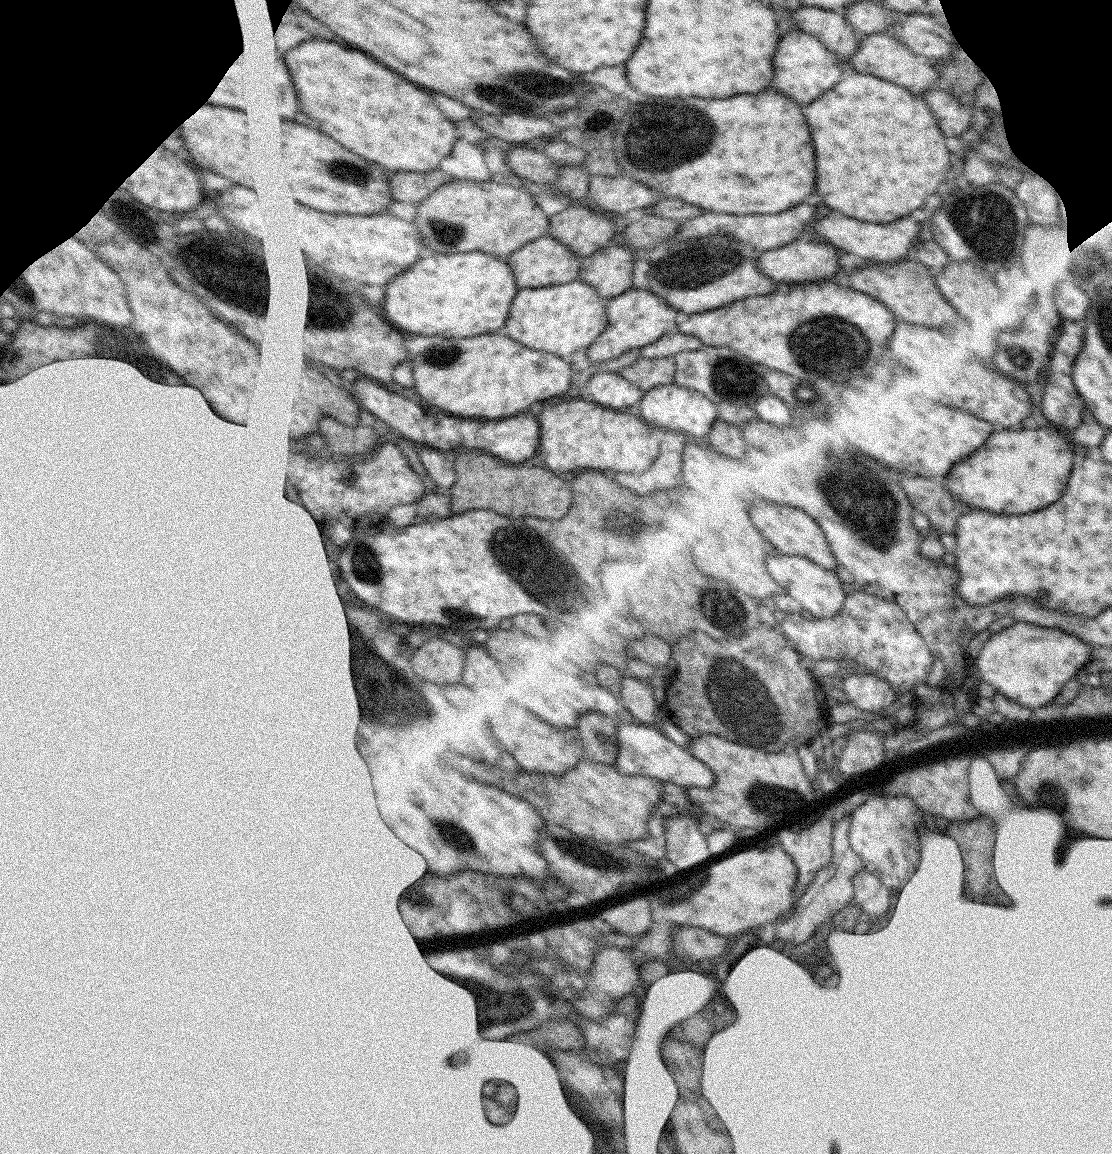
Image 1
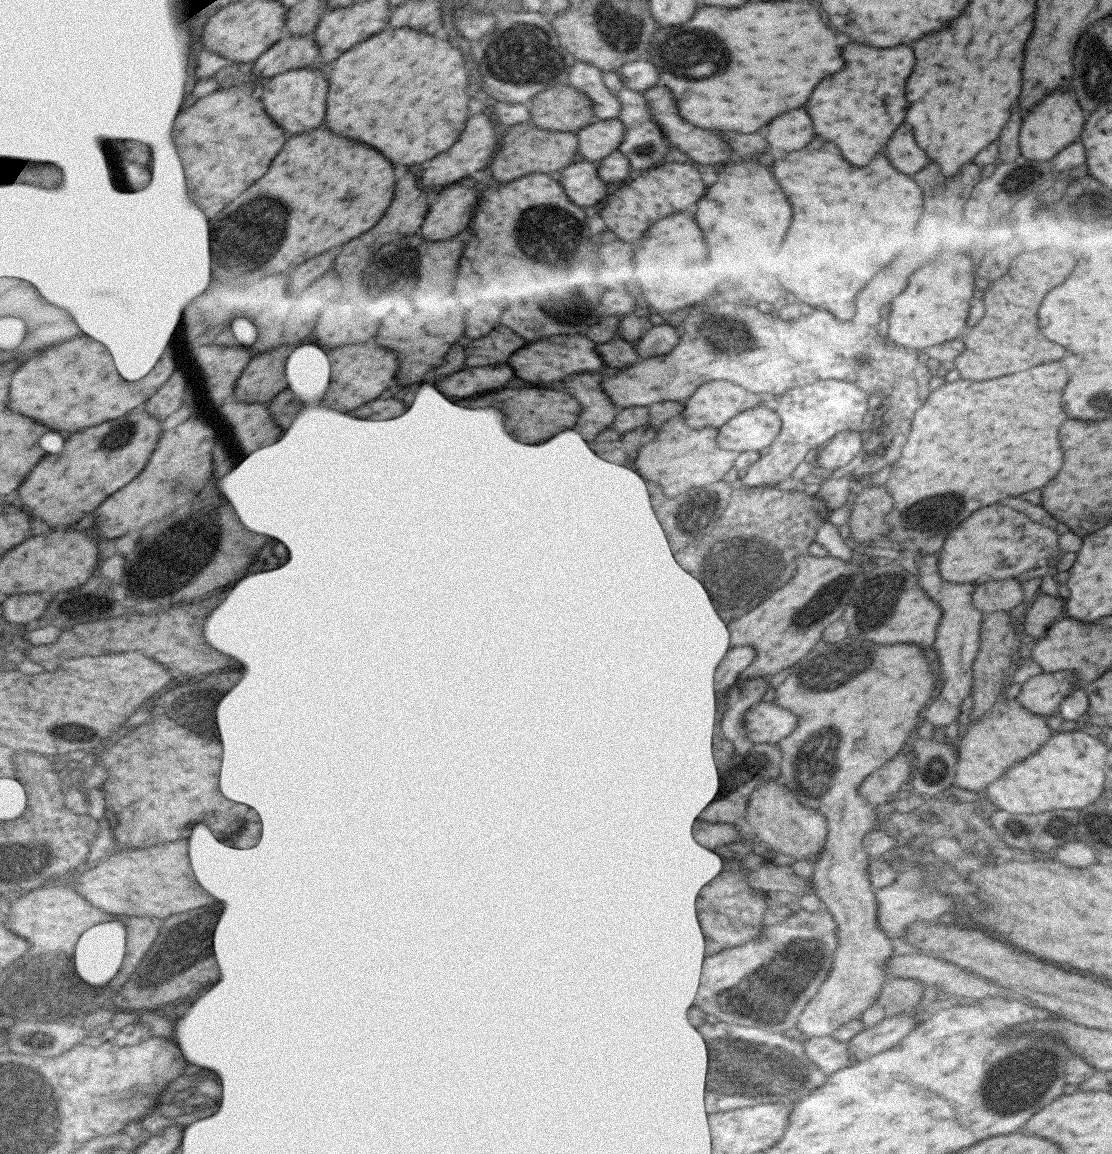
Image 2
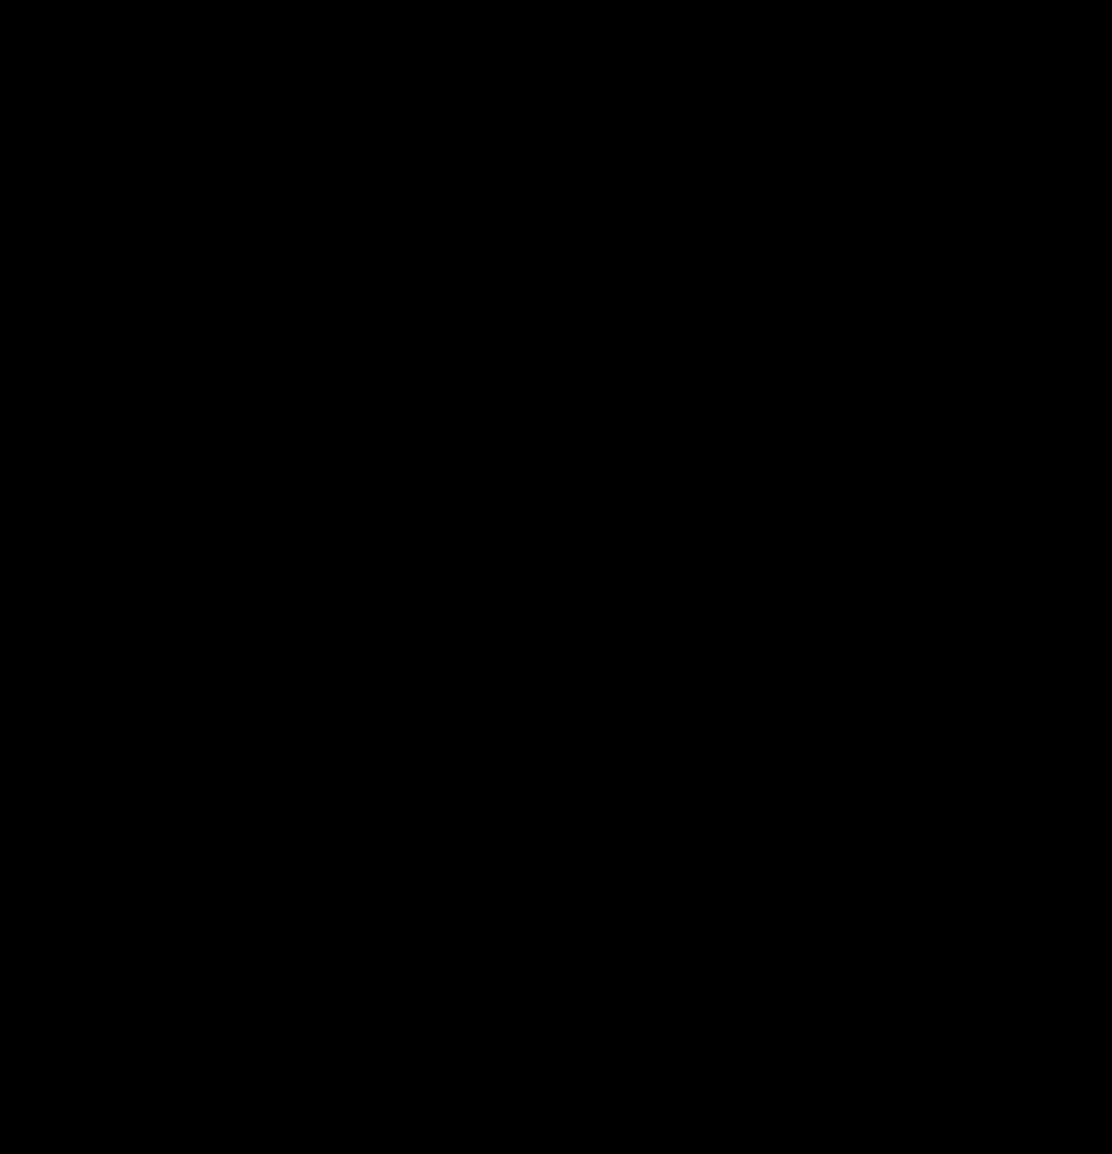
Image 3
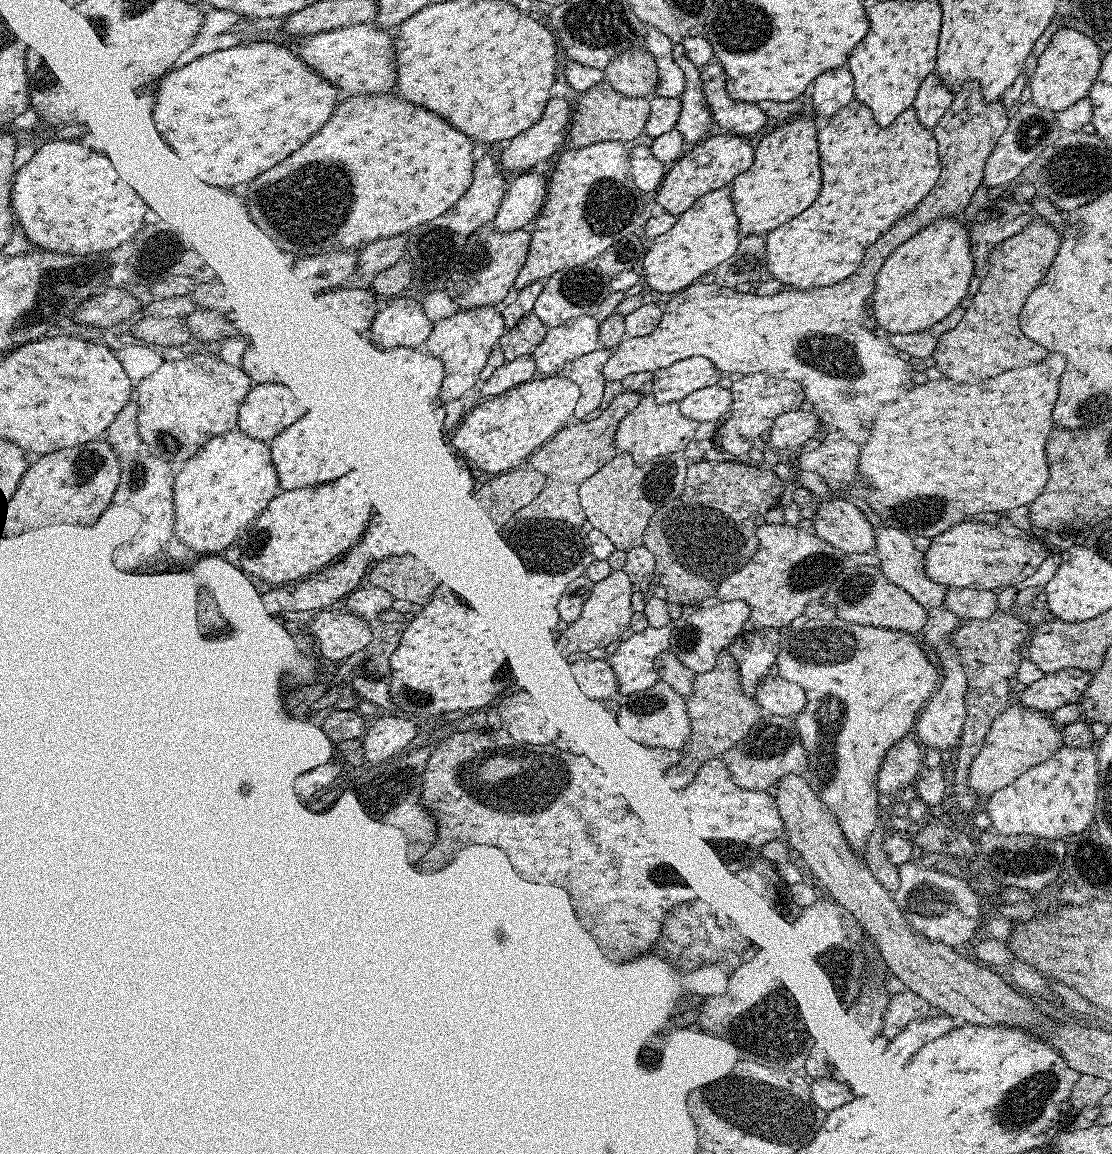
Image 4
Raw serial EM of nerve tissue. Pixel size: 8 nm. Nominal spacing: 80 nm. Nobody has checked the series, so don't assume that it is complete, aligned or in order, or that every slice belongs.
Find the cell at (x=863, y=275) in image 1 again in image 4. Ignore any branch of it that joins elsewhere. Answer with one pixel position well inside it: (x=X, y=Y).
(x=602, y=115)

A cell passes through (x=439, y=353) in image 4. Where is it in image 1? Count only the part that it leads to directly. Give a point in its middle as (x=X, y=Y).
(x=635, y=320)

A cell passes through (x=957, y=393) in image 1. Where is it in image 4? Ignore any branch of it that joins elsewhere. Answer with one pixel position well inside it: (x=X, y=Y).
(x=714, y=164)

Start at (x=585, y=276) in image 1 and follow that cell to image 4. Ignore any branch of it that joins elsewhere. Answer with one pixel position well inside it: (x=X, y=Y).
(x=405, y=324)

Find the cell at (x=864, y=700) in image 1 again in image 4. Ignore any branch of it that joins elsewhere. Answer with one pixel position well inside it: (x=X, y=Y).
(x=789, y=429)

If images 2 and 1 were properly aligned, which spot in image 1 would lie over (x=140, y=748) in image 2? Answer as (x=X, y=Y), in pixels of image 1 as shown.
(x=61, y=352)

